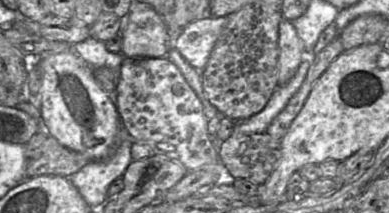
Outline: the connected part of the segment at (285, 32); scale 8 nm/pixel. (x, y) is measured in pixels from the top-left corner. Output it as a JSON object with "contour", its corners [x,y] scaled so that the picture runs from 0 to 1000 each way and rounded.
{"contour":[[[728,80],[717,113],[715,404],[756,362],[784,263],[781,202],[751,99]]]}

